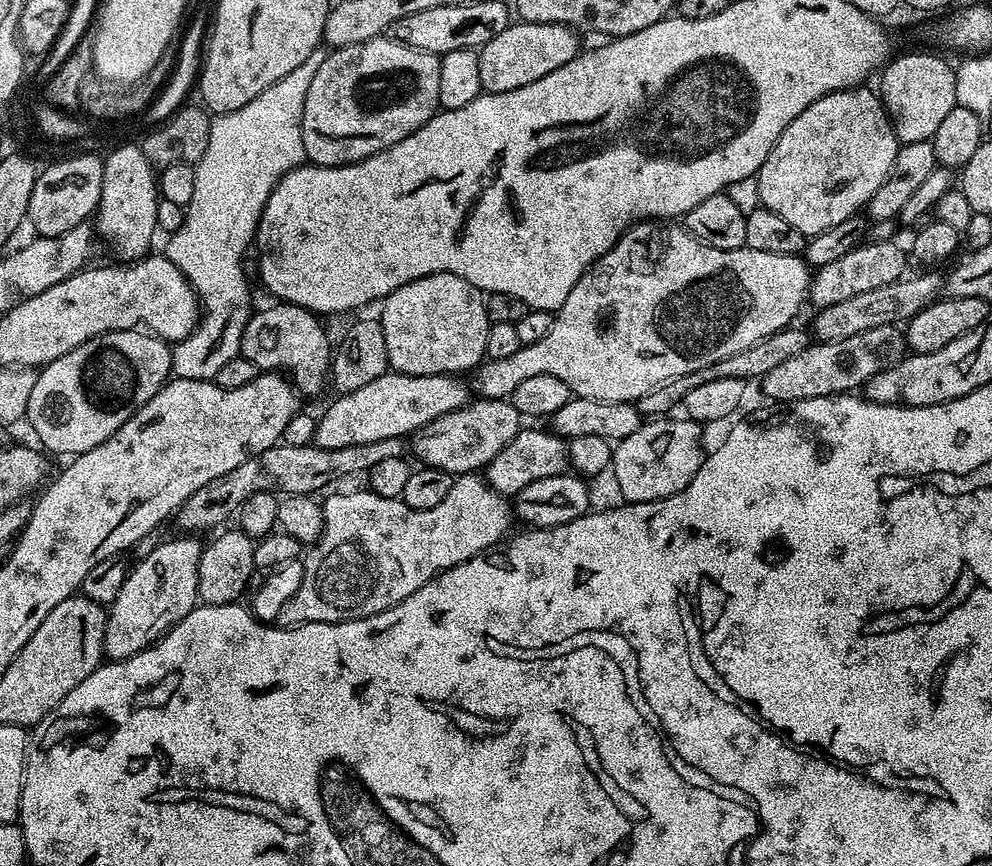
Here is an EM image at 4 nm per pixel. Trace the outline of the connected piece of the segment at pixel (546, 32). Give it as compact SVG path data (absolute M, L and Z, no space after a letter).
M512 22L502 34L490 38L478 50L478 70L482 78L484 92L505 92L518 90L518 86L530 86L530 82L538 82L538 78L546 78L550 70L558 70L558 66L566 66L581 51L581 37L573 29L564 24L525 24Z

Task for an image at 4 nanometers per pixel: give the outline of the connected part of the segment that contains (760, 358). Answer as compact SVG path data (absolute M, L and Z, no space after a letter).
M789 326L754 342L754 346L746 346L746 350L738 350L738 354L730 354L730 358L722 358L702 370L694 370L690 374L682 374L673 380L667 380L664 384L659 384L654 390L650 390L640 401L638 407L641 417L644 418L664 418L669 415L672 407L683 405L686 394L690 390L702 386L702 382L714 382L714 378L738 378L745 382L759 381L762 376L770 373L777 365L789 360L794 355L806 350L810 345L810 332L804 328Z

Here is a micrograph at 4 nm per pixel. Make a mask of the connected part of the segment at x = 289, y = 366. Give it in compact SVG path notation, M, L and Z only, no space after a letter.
M272 302L269 308L261 312L249 315L246 319L246 330L242 330L240 339L240 355L246 357L258 370L268 374L291 374L290 379L299 395L316 396L323 390L324 384L329 383L332 371L332 354L334 351L333 341L328 341L328 332L320 325L321 317L317 313L303 308L297 304L286 304L283 302Z

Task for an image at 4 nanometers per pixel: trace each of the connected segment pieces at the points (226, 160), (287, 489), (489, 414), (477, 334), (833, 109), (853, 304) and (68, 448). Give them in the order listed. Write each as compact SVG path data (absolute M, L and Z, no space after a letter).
M317 50L302 62L286 78L274 82L258 98L246 102L233 112L221 112L212 120L210 126L210 142L206 146L206 154L196 161L194 167L194 194L187 207L184 208L184 221L178 230L167 237L168 245L162 248L163 255L169 258L181 258L184 277L192 283L196 295L200 297L202 326L239 326L246 319L244 312L244 283L248 276L244 273L244 251L256 239L256 227L262 218L262 210L274 190L274 186L290 170L305 163L302 146L302 106L306 106L306 93L310 90L310 82L314 74L318 74L318 66L322 66L325 53Z
M382 438L382 442L362 442L358 446L341 448L319 448L315 442L306 446L290 446L283 442L262 454L252 456L242 466L234 466L230 474L214 478L202 490L198 490L176 513L175 523L181 524L188 534L200 534L203 528L212 528L220 524L228 515L235 513L241 504L258 492L287 494L289 496L309 496L323 493L331 480L340 480L343 476L367 474L377 462L385 458L398 458L406 452L405 441L401 438Z
M476 398L413 432L410 452L420 459L419 463L425 468L438 468L453 474L476 474L487 468L498 450L514 439L521 427L520 411L512 405L511 399Z
M449 272L430 274L398 286L379 305L378 319L386 334L388 367L407 376L464 374L485 359L490 321L480 289Z
M857 86L826 94L818 98L818 102L806 106L806 110L802 110L802 114L798 114L798 118L794 118L786 130L782 130L778 142L756 176L760 203L774 210L774 214L786 218L790 226L802 230L804 237L822 234L822 230L830 230L830 226L838 226L838 222L867 209L878 186L882 186L891 176L900 146L888 121L888 111L873 89L871 92L868 86Z
M920 270L924 272L920 272L917 276L911 276L911 274L905 275L903 278L895 280L894 282L890 282L887 286L878 286L878 290L866 290L862 294L854 294L854 298L846 298L843 302L834 302L834 306L826 306L825 308L819 309L815 313L816 315L816 332L814 328L814 336L817 341L830 341L830 340L838 340L838 339L846 339L850 335L862 334L863 331L871 330L876 326L882 326L883 324L892 324L892 325L903 325L905 322L912 320L917 316L920 311L922 311L926 306L930 306L933 300L937 299L941 295L943 286L944 286L944 276L941 273L936 273L936 270Z
M134 328L130 330L118 330L117 332L107 332L101 336L90 338L86 342L82 342L82 346L78 346L74 350L62 354L54 362L43 365L43 367L37 371L37 382L34 385L34 390L30 393L26 424L32 427L33 434L41 440L39 443L43 445L49 453L57 452L58 455L64 456L63 458L75 458L79 456L81 452L94 450L94 446L106 442L106 438L110 438L110 434L114 434L118 431L139 408L146 402L150 402L150 398L154 398L154 394L158 394L158 390L168 383L171 376L172 348L170 347L169 341L164 340L161 336L153 336L152 333L147 330L137 330Z

